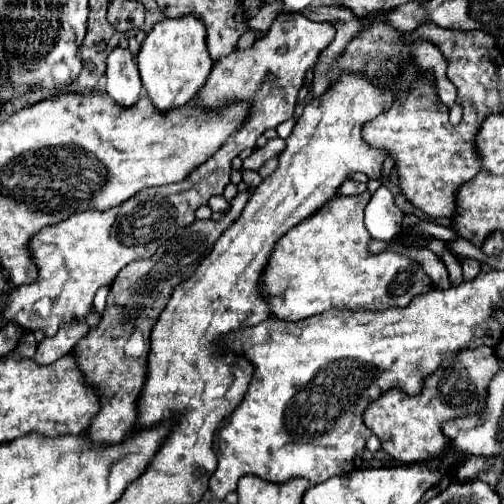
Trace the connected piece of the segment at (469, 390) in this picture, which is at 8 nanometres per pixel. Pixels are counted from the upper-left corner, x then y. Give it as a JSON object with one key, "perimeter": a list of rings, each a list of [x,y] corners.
{"perimeter":[[[491,347],[465,349],[453,359],[441,363],[435,373],[425,377],[419,395],[409,397],[399,389],[383,393],[365,409],[363,421],[379,437],[381,449],[393,459],[401,463],[427,461],[441,455],[443,449],[449,445],[447,437],[441,433],[441,423],[479,411],[487,399],[487,385],[499,369],[501,363]]]}

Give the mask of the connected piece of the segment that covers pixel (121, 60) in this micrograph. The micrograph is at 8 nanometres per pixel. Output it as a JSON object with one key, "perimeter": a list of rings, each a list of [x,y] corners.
{"perimeter":[[[117,47],[107,59],[107,95],[121,107],[133,107],[141,99],[141,79],[129,49]]]}

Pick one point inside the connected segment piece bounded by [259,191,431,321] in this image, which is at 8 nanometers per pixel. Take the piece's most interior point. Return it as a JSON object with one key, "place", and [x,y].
{"place":[322,263]}

